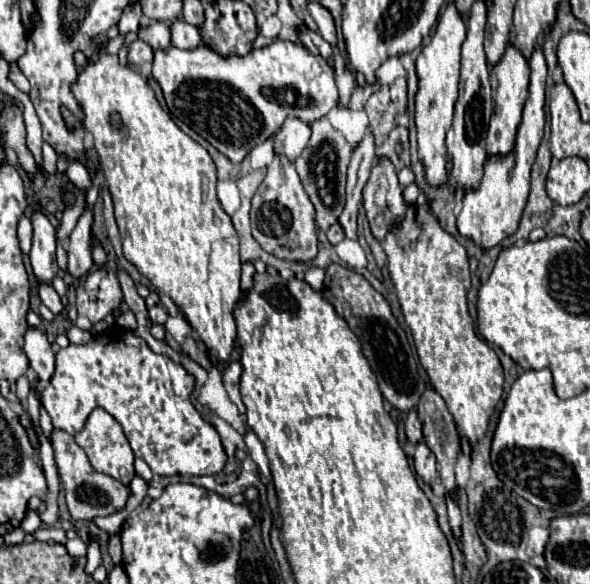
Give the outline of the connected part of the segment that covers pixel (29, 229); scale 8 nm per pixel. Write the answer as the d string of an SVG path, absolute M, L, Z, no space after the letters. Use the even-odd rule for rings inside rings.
M23 216L19 220L17 234L19 234L19 246L21 246L23 254L29 254L31 252L31 242L33 242L33 226L31 226L31 220L29 218Z

